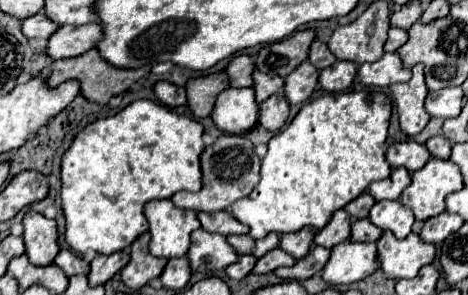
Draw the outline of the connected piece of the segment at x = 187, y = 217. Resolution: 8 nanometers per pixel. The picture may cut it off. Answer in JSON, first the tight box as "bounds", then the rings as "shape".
{"bounds":[144,200,200,258],"shape":[[[152,200],[144,206],[144,216],[150,224],[150,254],[170,258],[184,256],[190,246],[190,232],[200,228],[194,210],[176,208],[170,200]]]}

